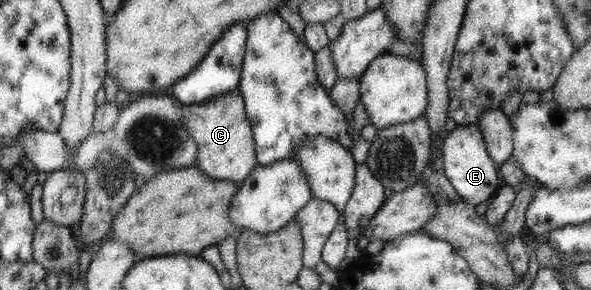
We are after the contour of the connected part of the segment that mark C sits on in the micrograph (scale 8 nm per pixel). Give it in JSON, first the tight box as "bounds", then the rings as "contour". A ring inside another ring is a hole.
{"bounds":[186,87,258,183],"contour":[[[240,87],[232,93],[216,97],[214,100],[186,105],[186,124],[189,124],[190,135],[196,139],[199,147],[198,160],[194,167],[201,168],[210,178],[230,179],[240,183],[252,174],[258,166],[253,124],[245,108],[244,96]]]}

